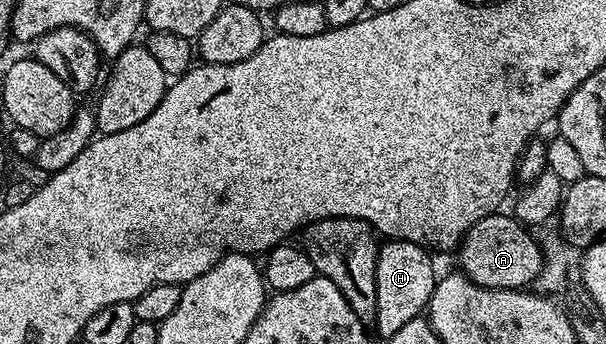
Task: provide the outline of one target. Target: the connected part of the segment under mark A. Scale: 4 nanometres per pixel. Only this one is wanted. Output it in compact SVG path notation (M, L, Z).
M497 213L482 217L458 244L459 270L467 279L490 289L527 288L535 284L542 269L543 253L537 236L511 214Z

